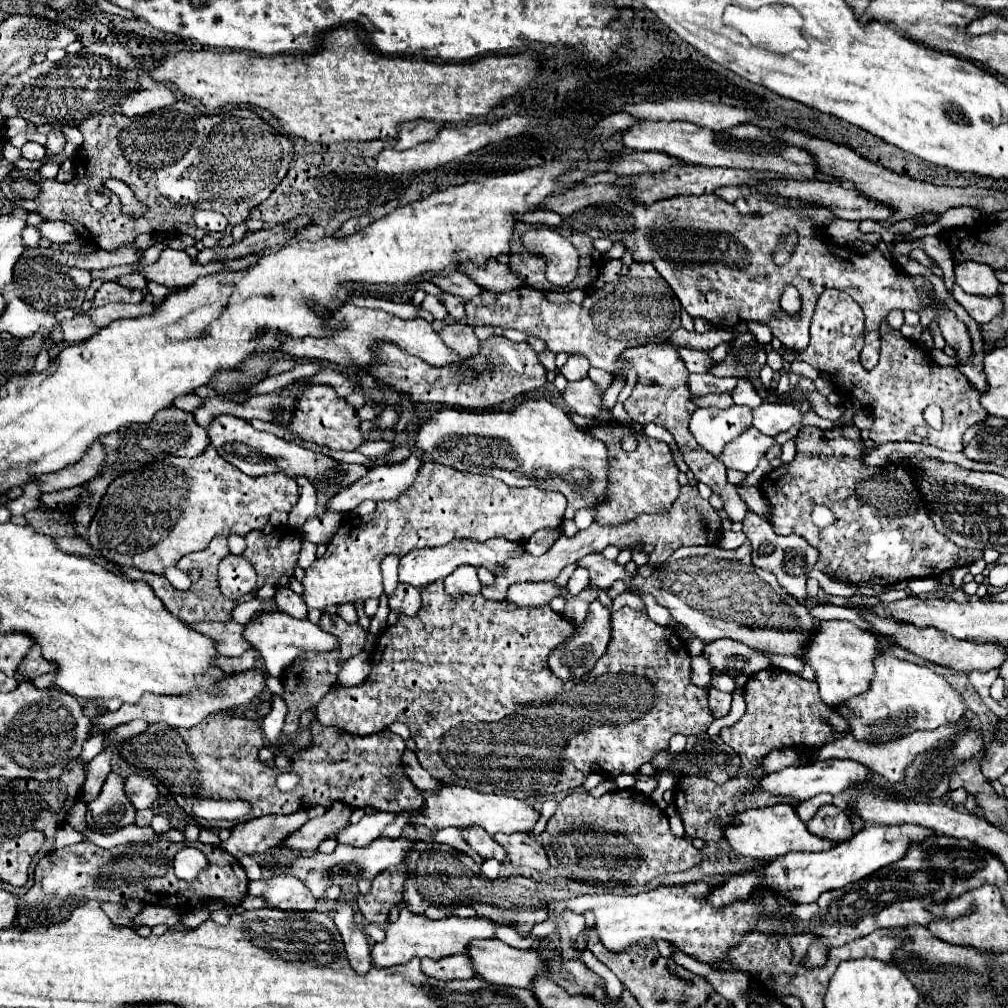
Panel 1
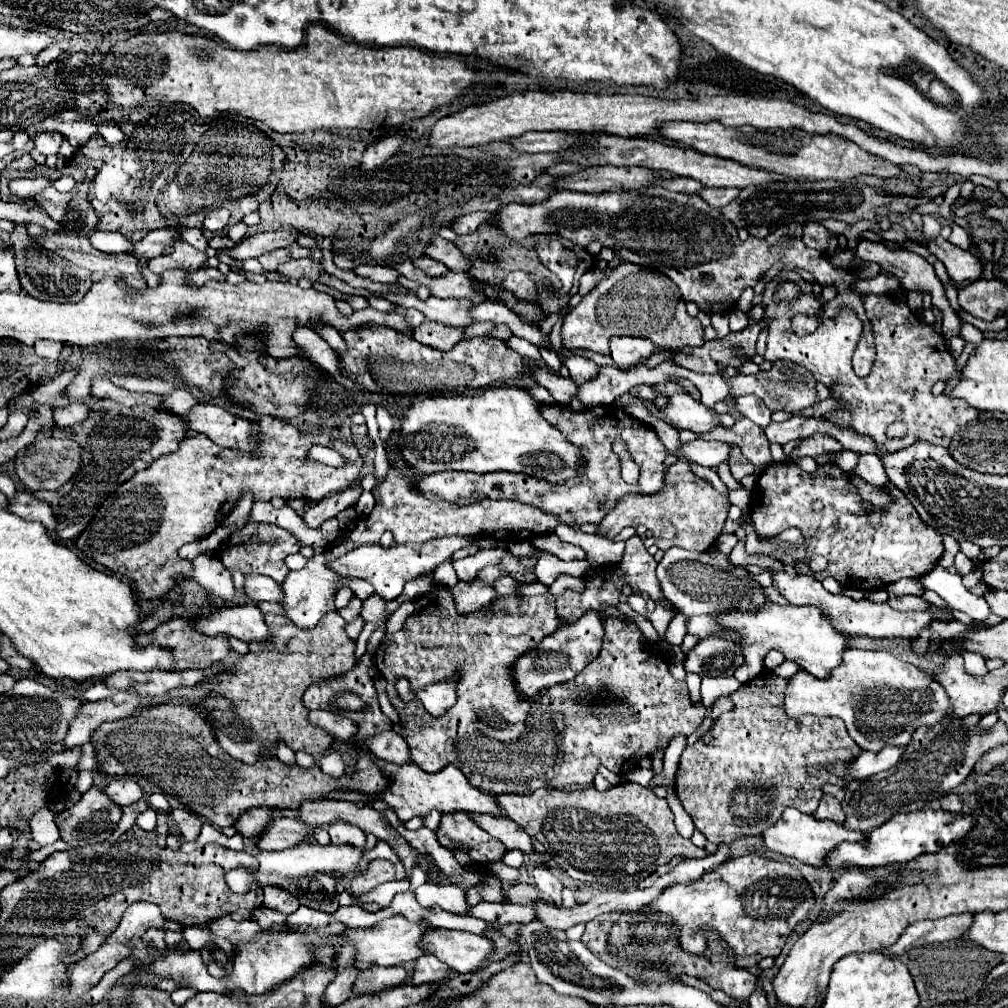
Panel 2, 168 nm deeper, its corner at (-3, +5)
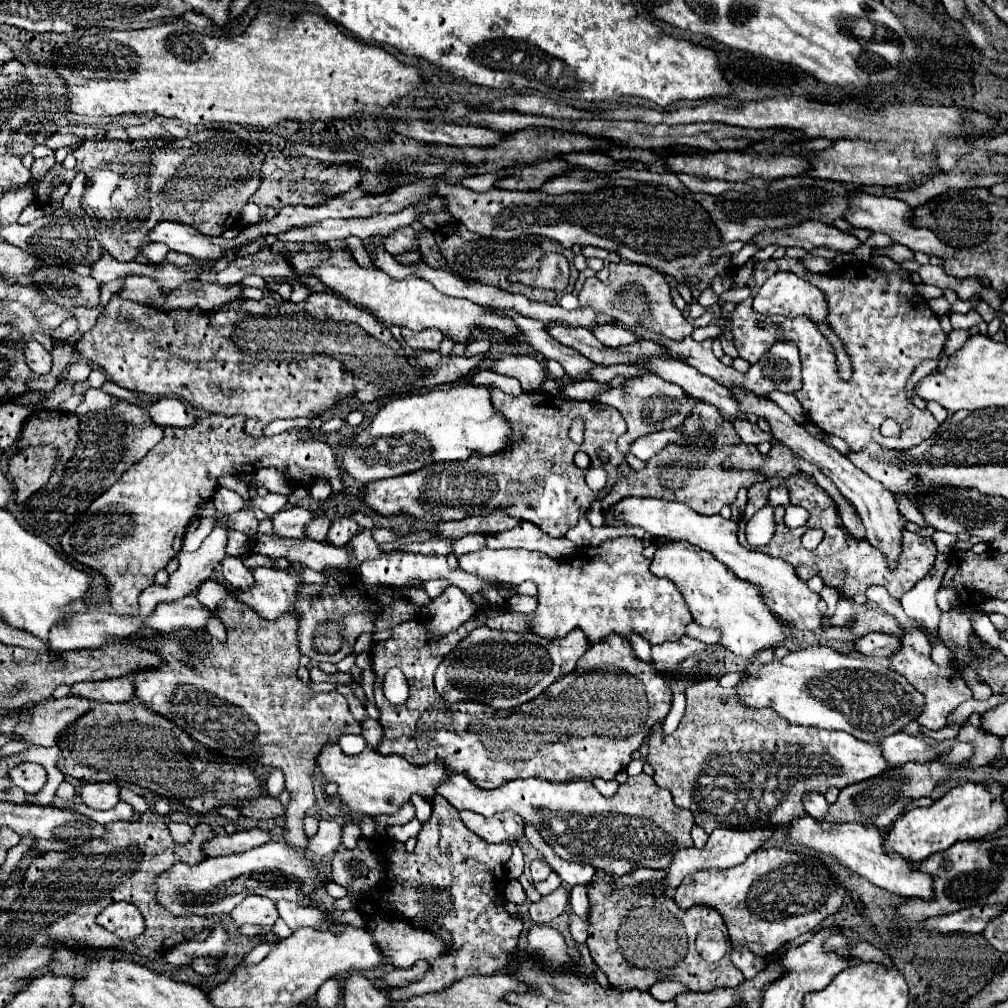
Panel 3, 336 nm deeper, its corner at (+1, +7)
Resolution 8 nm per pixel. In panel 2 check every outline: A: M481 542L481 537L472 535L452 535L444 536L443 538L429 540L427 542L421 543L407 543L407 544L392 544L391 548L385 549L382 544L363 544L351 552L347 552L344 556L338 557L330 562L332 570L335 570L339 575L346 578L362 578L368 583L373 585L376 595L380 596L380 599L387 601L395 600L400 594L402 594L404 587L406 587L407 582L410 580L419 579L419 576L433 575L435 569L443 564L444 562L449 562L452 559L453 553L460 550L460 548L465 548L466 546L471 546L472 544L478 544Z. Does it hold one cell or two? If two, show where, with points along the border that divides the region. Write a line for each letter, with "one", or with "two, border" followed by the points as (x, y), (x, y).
A: one

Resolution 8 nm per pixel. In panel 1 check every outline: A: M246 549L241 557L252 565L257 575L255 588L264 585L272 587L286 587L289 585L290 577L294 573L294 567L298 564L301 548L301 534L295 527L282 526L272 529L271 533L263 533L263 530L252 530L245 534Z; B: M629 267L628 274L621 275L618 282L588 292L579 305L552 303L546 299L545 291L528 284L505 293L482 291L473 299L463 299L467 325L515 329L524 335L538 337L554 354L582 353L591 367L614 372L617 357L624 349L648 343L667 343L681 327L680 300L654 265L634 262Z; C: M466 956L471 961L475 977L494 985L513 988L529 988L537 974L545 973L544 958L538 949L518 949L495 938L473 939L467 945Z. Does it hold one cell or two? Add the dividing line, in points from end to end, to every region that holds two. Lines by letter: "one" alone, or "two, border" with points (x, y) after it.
A: one
B: one
C: one

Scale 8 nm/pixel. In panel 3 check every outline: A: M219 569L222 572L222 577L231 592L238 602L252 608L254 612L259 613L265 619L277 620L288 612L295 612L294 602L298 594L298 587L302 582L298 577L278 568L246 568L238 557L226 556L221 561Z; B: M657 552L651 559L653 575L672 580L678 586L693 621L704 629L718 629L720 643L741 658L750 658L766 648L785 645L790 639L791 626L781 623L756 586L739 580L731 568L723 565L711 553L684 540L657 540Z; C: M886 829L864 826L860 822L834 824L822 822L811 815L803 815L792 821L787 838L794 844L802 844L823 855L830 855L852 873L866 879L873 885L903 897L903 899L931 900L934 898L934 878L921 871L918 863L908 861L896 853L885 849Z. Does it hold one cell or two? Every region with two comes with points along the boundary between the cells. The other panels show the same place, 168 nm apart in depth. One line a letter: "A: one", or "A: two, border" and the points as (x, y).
A: two, border (251, 570), (253, 578), (251, 585), (246, 588), (231, 586), (228, 588)
B: one
C: one

